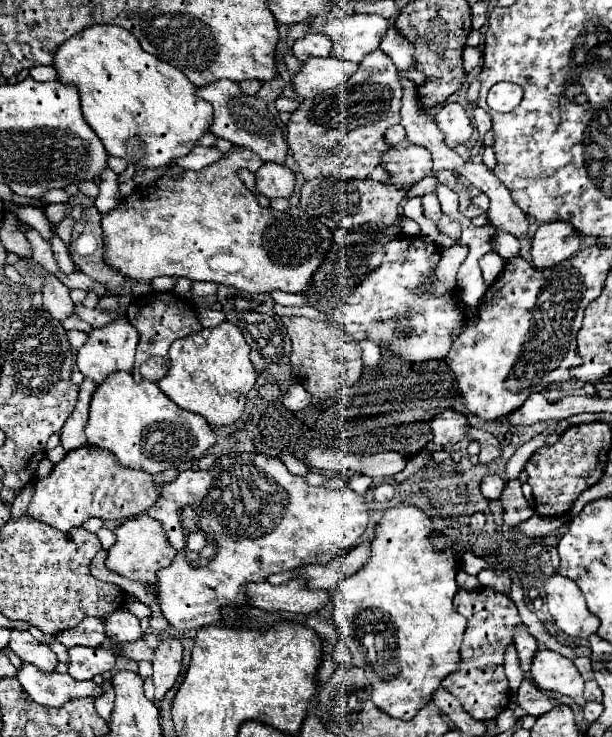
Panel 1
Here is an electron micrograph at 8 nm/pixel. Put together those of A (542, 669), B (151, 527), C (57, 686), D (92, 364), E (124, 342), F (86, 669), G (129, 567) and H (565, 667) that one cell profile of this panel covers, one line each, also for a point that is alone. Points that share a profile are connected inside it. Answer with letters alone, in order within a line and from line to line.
A H
B G
C
D E
F

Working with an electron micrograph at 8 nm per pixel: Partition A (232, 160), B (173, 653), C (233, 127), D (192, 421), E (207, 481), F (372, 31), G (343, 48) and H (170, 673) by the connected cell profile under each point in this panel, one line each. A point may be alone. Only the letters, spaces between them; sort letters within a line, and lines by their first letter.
A
B H
C
D
E
F G

